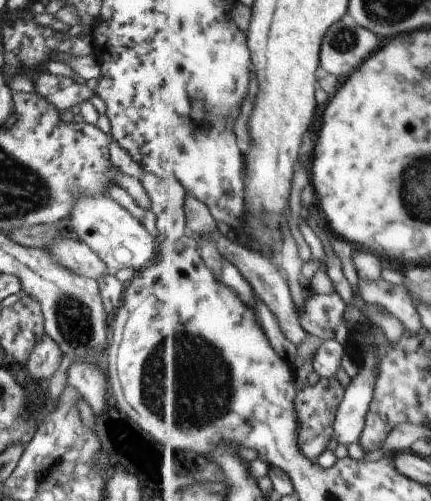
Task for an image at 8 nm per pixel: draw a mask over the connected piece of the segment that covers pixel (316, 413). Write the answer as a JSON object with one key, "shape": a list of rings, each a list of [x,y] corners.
{"shape":[[[319,377],[316,384],[298,391],[296,409],[299,410],[300,419],[300,449],[309,460],[315,461],[326,450],[329,439],[334,436],[334,422],[345,393],[346,388],[335,377],[332,379]]]}

